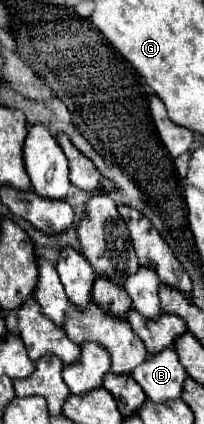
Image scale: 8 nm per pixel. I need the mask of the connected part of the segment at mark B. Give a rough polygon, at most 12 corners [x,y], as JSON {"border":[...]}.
{"border":[[174,347],[132,371],[146,397],[166,403],[182,395],[188,375]]}

